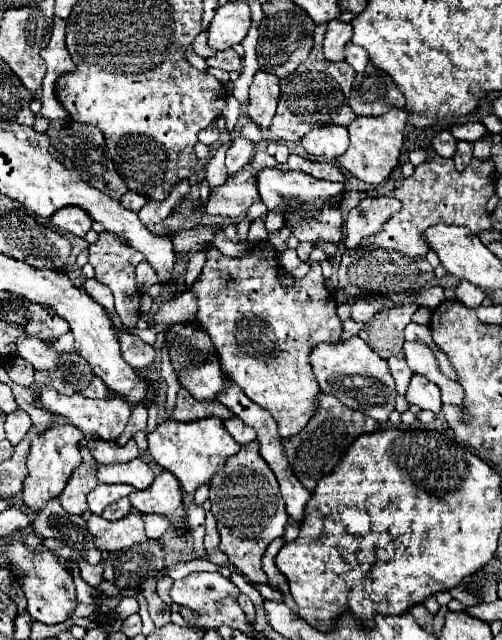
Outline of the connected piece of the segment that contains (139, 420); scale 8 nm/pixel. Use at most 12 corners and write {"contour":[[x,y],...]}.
{"contour":[[138,405],[116,443],[146,429],[146,409]]}

